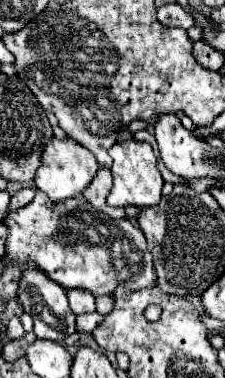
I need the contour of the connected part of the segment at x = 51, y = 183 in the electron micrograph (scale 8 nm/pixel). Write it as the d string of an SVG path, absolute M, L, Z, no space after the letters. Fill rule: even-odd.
M53 137L43 149L41 165L39 165L33 181L35 181L37 189L41 189L51 201L63 201L63 199L79 195L91 183L97 169L99 169L99 163L93 157L93 153L89 153L89 149L81 147L79 143L75 143L69 137L65 137L65 139Z

